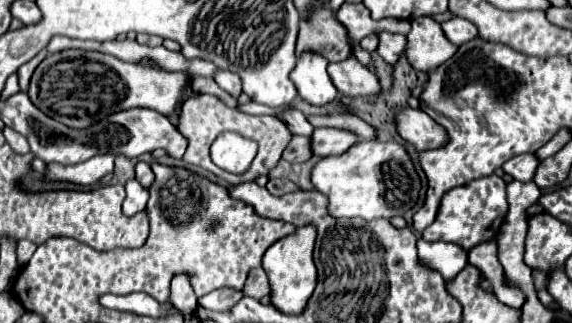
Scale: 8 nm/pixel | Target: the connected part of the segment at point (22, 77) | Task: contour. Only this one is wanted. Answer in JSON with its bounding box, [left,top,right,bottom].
[17,51,49,91]

